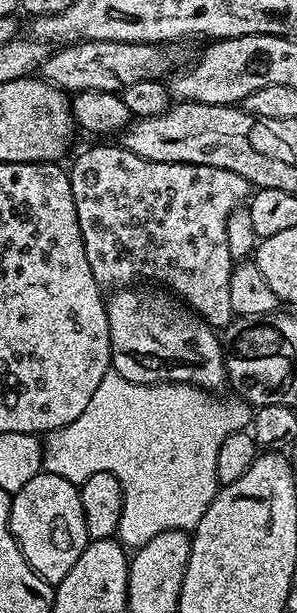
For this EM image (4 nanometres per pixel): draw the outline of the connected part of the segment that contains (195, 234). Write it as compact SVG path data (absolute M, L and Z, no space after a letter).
M115 146L115 148L85 149L72 164L69 164L69 175L71 177L71 189L73 190L73 202L77 206L77 222L81 226L81 238L85 246L85 254L89 258L93 278L99 284L100 289L118 290L134 285L136 282L154 282L156 285L174 293L191 311L203 317L203 321L211 325L212 328L222 330L231 323L233 302L229 302L229 278L231 277L233 261L229 254L229 237L225 234L225 230L229 222L229 214L233 214L233 210L240 207L249 196L248 182L245 178L241 178L241 174L221 170L220 168L210 168L204 164L149 162L139 159L122 146Z

